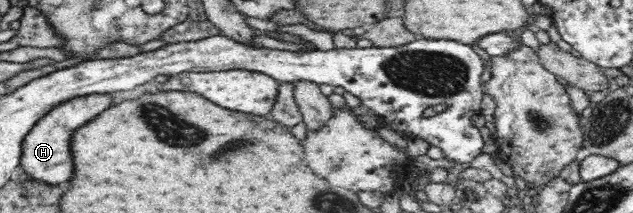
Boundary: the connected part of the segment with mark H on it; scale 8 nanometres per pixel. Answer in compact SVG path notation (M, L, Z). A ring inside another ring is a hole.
M94 93L65 100L54 106L40 121L32 126L30 132L22 139L19 165L24 172L33 179L38 179L46 184L60 184L70 178L72 160L70 160L70 136L80 124L92 120L109 106L112 106L112 93Z

